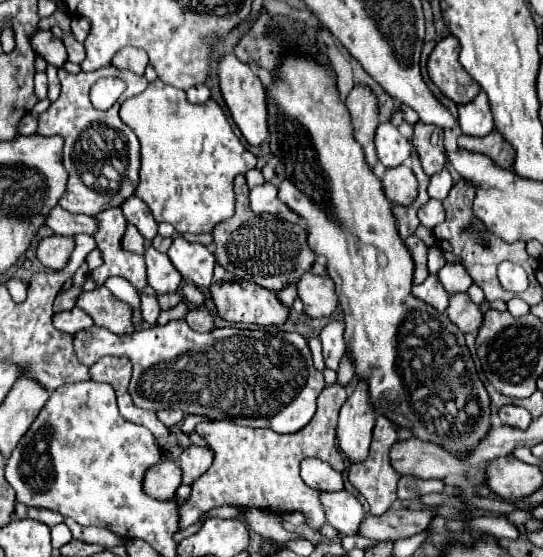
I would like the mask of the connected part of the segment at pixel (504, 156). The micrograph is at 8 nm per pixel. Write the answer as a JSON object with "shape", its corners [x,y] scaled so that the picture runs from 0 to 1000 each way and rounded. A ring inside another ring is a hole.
{"shape":[[[904,235],[893,246],[845,242],[845,264],[871,271],[871,275],[901,278],[923,300],[945,296],[945,264],[937,264],[937,257],[930,257],[930,250],[923,246],[919,235]]]}

